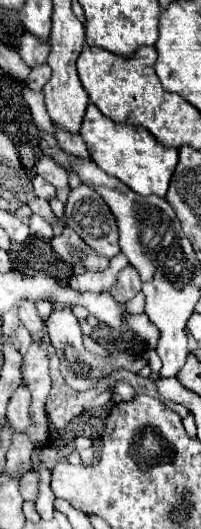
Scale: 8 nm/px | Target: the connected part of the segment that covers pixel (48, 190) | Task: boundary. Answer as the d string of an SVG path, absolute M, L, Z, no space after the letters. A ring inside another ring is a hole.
M36 175L34 177L34 193L36 193L36 197L40 197L40 199L52 199L52 197L56 197L56 189L48 183L48 181L44 181L44 179L40 179L40 175Z

